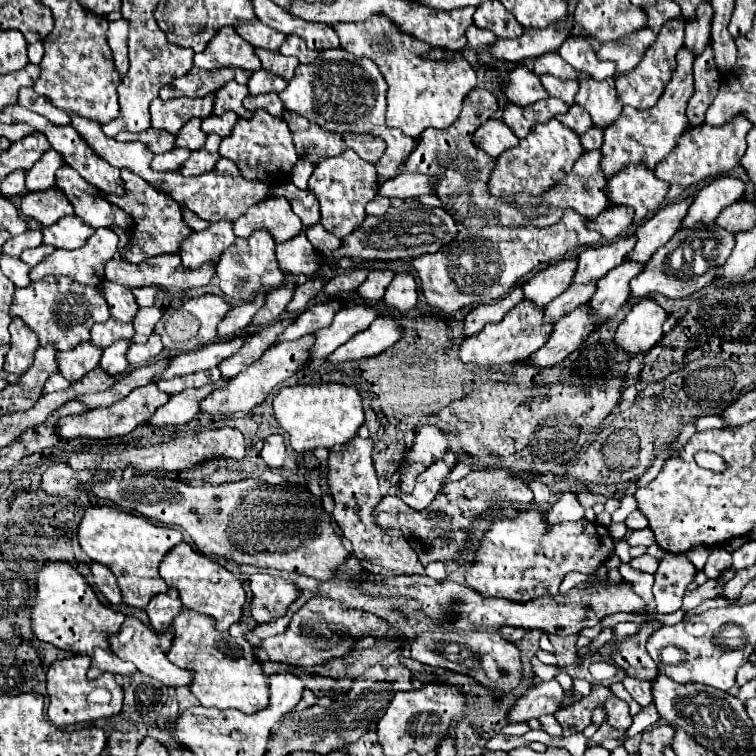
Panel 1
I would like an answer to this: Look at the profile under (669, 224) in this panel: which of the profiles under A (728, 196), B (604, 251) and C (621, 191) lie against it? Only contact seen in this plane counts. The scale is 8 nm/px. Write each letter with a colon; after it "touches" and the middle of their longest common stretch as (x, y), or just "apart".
A: touches (685, 214)
B: touches (633, 246)
C: touches (657, 210)

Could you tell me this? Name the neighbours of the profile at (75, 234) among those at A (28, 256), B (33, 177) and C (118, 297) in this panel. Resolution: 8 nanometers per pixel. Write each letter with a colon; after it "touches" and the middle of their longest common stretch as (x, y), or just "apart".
A: touches (49, 244)
B: apart
C: apart

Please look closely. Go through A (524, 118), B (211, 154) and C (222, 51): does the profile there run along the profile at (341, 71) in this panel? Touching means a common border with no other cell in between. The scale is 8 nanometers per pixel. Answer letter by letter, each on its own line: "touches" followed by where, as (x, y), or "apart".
A: apart
B: apart
C: apart

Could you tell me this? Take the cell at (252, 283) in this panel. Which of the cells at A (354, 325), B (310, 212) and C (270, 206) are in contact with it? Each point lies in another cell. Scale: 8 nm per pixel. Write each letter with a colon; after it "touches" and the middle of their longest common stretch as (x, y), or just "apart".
A: apart
B: apart
C: touches (256, 231)

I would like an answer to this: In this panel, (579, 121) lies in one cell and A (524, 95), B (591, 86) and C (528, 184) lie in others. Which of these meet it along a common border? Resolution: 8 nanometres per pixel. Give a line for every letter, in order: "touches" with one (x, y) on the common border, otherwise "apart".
A: apart
B: touches (586, 110)
C: touches (567, 126)

